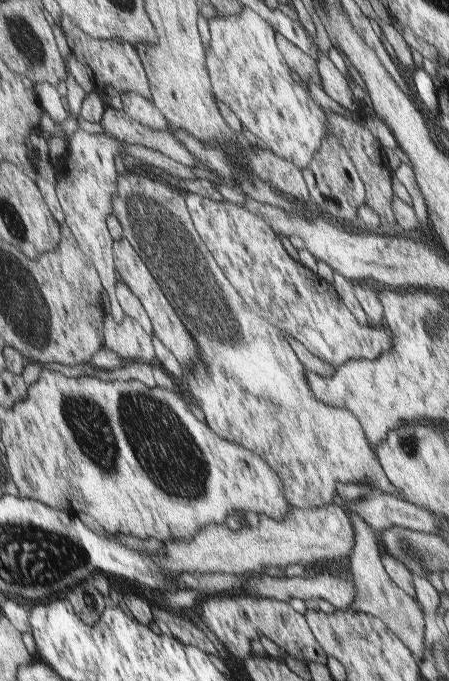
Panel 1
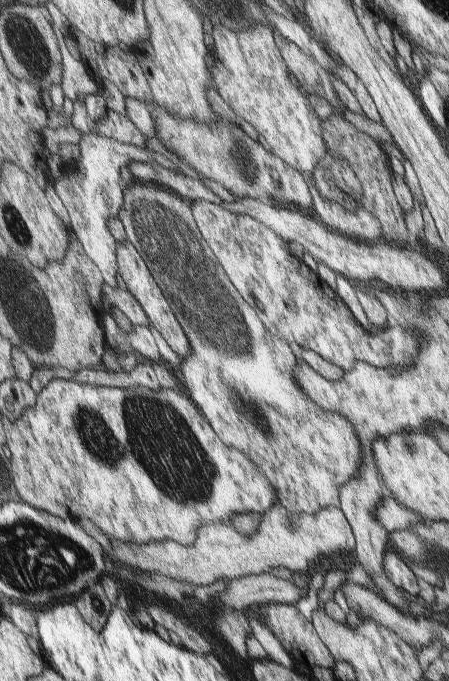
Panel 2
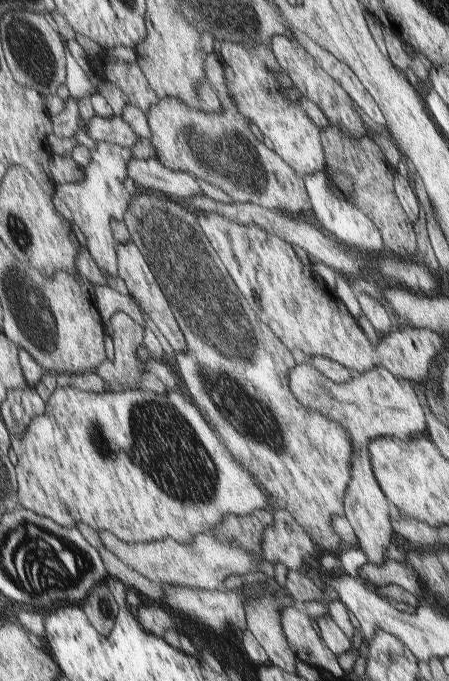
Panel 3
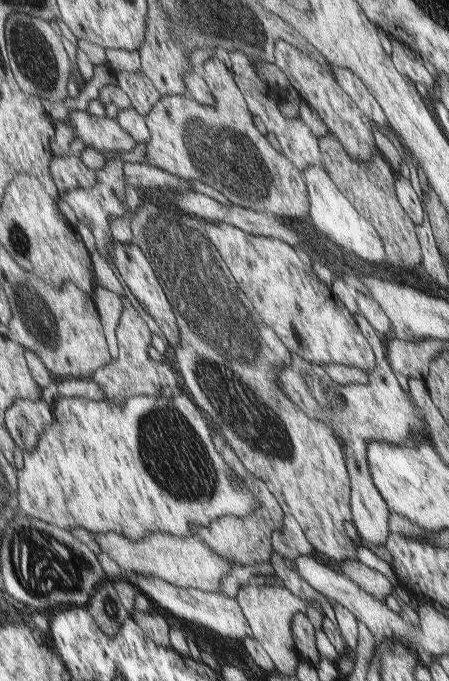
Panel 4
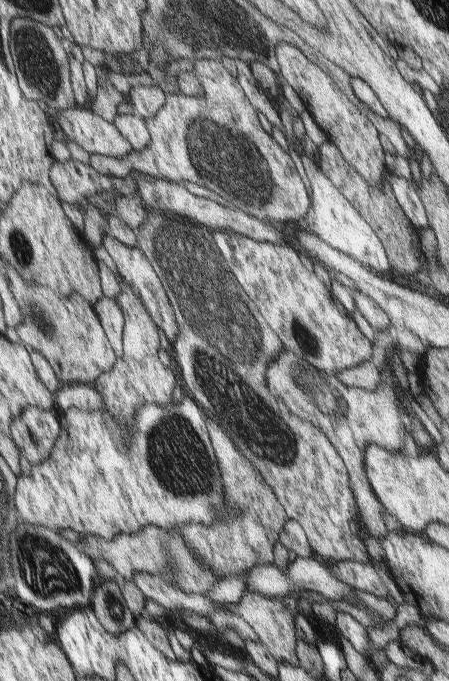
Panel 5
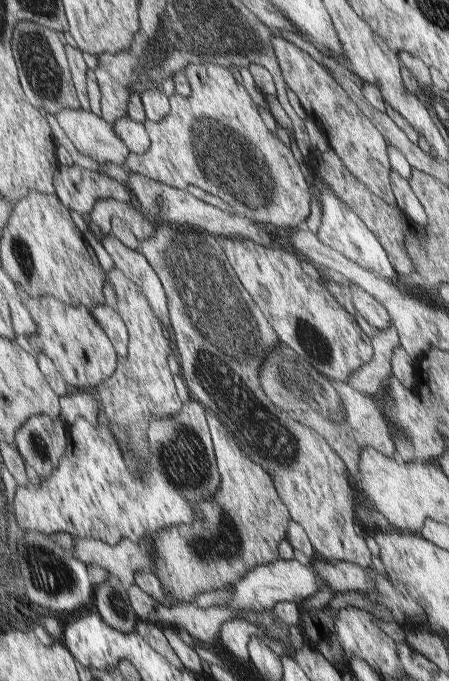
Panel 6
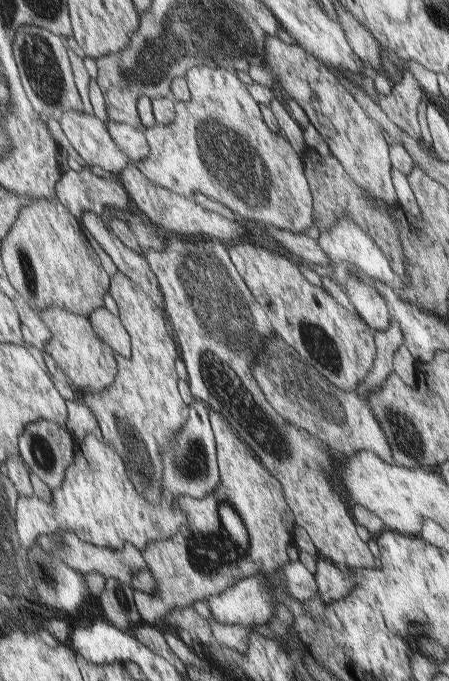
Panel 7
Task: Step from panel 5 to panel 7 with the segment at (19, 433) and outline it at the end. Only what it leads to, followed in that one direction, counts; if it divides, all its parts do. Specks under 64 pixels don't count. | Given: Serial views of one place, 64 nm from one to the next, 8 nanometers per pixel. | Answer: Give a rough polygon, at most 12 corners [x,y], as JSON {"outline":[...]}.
{"outline":[[38,420],[20,454],[50,489],[62,488],[76,462],[66,426]]}

